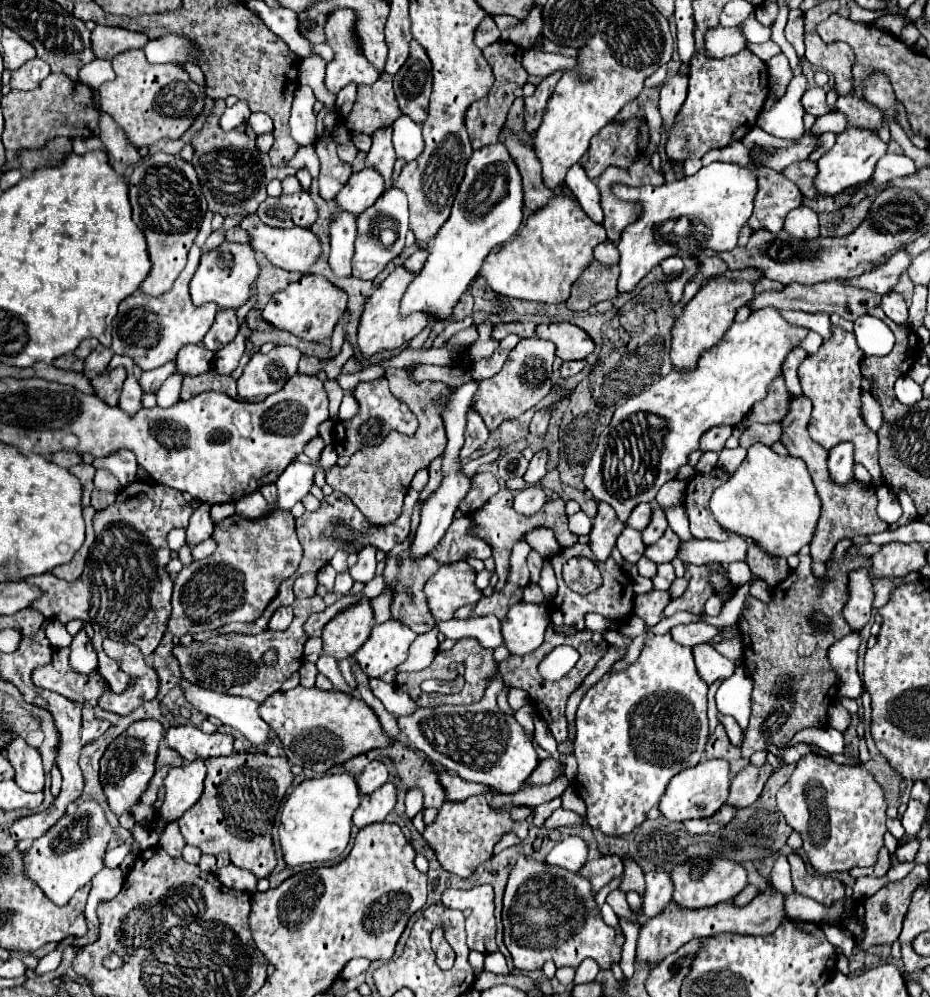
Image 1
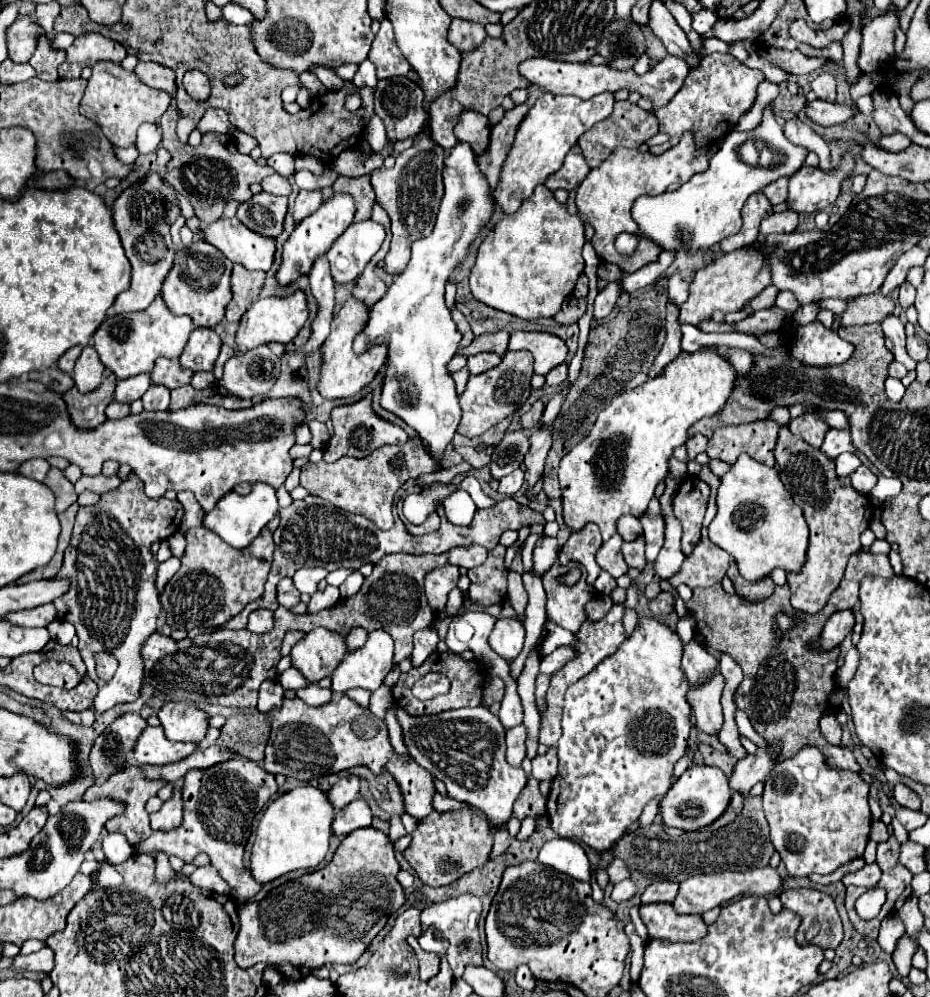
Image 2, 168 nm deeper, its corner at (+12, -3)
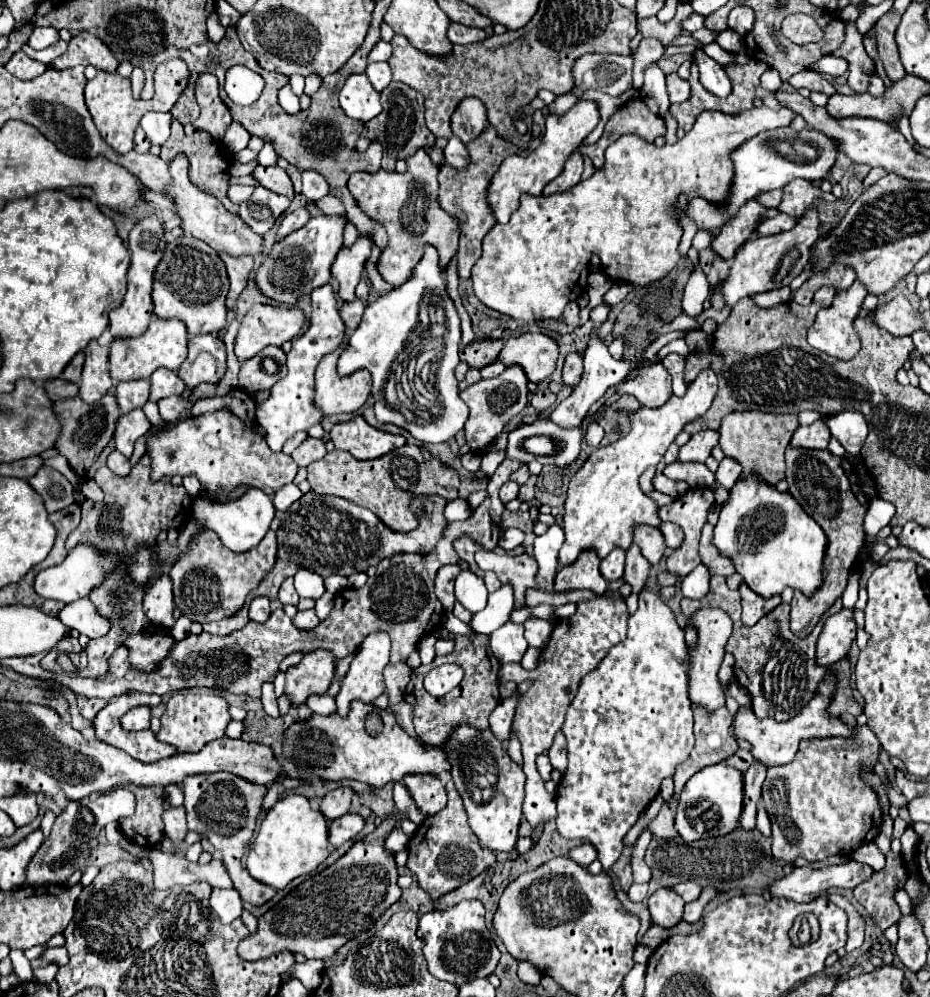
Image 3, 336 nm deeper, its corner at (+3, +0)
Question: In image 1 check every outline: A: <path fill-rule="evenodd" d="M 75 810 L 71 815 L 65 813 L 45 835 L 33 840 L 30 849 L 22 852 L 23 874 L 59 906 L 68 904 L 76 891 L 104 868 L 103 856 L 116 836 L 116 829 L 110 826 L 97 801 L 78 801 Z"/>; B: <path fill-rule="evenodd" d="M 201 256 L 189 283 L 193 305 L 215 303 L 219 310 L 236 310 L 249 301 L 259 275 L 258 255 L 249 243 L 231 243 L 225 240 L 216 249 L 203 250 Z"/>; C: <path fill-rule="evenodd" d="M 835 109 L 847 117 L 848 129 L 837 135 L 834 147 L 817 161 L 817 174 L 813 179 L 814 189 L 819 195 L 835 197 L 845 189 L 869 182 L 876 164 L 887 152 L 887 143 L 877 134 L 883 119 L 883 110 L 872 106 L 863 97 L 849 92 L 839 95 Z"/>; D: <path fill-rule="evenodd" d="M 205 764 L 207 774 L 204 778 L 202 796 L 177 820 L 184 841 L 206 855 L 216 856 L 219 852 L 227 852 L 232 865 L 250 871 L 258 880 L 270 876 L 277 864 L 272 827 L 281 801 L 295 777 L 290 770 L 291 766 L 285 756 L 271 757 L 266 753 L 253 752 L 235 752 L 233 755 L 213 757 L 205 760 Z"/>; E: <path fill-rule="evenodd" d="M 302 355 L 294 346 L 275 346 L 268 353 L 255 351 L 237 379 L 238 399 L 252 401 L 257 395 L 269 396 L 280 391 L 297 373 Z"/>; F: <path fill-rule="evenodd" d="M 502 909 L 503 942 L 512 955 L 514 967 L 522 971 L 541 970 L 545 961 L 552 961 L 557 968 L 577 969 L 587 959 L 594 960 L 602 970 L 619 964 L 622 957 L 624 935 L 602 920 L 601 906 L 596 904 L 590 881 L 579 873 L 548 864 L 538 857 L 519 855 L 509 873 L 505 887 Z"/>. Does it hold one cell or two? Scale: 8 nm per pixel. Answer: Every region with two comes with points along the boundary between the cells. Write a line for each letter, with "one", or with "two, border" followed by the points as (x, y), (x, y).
A: one
B: one
C: two, border (848, 127), (864, 128), (876, 132)
D: one
E: one
F: one

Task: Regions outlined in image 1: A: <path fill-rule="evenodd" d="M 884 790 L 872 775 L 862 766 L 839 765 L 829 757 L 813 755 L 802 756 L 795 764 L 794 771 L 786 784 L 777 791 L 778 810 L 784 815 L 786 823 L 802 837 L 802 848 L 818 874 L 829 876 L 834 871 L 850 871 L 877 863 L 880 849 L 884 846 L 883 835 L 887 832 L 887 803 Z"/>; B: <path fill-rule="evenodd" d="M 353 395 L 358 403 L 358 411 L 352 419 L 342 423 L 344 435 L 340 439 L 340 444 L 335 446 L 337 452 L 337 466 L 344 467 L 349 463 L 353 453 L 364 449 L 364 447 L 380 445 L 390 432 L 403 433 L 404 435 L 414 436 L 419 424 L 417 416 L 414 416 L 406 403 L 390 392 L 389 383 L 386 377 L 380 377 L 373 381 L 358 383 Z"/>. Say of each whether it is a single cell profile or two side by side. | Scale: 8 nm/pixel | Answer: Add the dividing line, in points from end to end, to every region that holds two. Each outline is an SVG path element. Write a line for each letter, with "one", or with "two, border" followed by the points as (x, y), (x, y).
A: one
B: one

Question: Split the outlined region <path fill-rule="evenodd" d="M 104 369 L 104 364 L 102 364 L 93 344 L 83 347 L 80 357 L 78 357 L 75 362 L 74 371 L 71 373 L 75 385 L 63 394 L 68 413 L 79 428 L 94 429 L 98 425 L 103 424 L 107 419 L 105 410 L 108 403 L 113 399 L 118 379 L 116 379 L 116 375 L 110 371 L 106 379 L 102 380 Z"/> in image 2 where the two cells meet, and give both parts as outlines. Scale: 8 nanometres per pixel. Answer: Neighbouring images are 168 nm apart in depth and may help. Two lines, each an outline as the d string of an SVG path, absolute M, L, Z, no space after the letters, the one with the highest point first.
M93 344L83 347L80 357L75 362L74 371L71 373L75 386L81 393L92 392L103 382L104 364Z
M110 371L106 379L92 392L81 393L74 385L63 394L64 401L76 426L82 429L94 429L106 421L105 410L113 399L118 379Z

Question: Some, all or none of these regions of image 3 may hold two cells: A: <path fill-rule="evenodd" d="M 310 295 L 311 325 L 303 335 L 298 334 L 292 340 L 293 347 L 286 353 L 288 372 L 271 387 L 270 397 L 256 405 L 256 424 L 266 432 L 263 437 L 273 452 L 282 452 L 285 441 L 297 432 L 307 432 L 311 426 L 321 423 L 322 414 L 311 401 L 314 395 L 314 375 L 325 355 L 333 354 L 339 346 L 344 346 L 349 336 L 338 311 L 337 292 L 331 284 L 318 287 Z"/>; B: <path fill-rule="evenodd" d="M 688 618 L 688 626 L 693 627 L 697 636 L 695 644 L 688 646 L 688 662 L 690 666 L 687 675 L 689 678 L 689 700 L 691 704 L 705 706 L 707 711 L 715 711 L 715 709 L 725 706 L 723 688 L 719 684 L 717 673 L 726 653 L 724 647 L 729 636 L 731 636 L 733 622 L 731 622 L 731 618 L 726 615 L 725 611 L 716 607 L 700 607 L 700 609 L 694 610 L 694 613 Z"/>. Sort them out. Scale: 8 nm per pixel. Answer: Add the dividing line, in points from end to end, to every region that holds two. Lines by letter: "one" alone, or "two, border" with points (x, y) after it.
A: one
B: one

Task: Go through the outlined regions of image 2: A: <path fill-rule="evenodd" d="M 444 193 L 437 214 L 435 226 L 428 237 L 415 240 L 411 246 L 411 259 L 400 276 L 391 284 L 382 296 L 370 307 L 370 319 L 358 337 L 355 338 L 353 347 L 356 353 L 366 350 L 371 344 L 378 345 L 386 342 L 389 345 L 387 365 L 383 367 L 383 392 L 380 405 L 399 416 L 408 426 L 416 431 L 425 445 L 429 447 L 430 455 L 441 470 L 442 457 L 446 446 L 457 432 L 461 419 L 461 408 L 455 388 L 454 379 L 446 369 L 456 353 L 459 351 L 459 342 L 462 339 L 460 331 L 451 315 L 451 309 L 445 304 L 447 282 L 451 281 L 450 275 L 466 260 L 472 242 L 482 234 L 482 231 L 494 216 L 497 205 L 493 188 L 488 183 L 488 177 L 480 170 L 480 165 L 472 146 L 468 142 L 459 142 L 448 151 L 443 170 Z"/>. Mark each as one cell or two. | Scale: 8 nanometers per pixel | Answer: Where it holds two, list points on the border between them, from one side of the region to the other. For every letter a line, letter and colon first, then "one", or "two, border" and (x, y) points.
A: one

